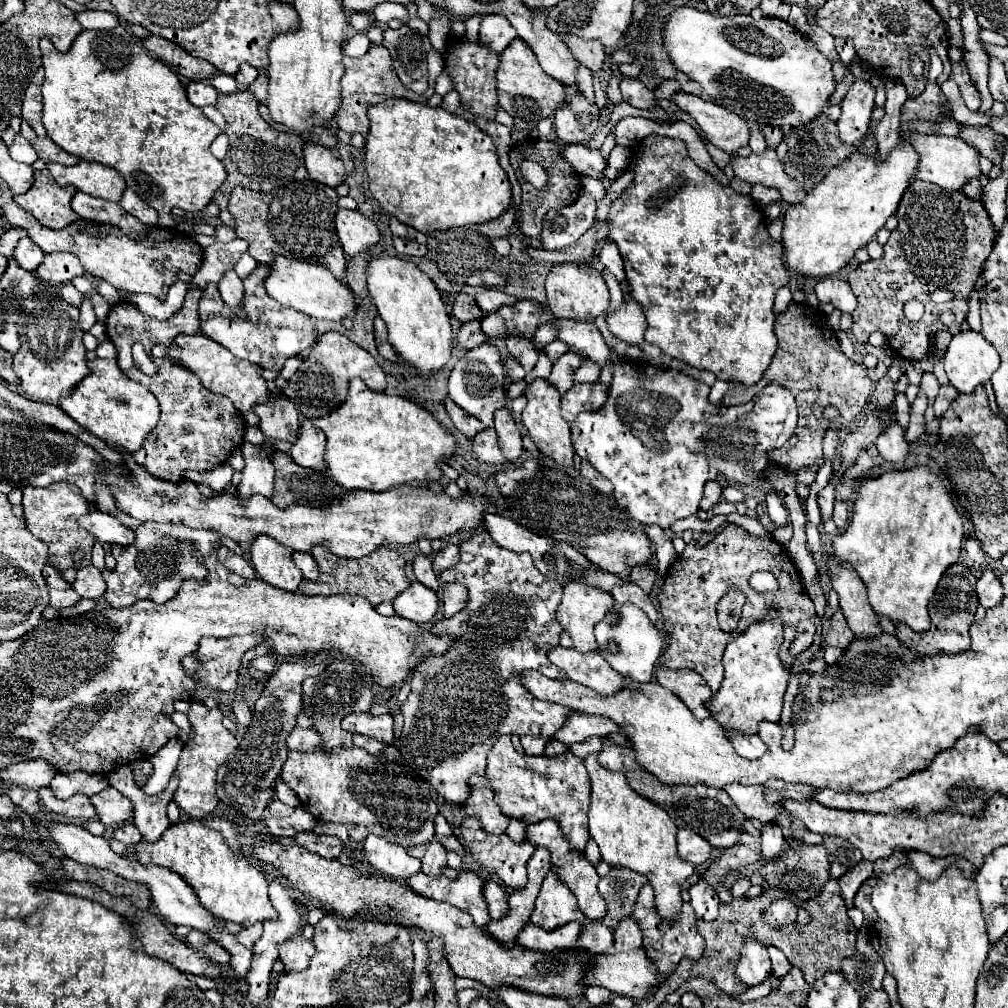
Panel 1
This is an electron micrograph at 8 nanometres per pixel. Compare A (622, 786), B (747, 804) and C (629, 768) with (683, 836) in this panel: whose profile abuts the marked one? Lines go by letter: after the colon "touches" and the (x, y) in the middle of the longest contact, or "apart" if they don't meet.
A: touches (678, 852)
B: apart
C: touches (698, 835)

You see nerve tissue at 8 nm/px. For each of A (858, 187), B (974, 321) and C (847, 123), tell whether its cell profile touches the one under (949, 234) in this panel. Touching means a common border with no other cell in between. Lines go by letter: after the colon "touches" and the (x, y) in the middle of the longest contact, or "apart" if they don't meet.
A: touches (902, 195)
B: touches (968, 303)
C: apart

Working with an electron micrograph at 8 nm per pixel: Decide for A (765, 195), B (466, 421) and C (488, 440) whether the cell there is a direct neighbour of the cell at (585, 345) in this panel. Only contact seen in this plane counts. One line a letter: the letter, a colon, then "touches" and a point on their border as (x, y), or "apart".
A: apart
B: apart
C: apart

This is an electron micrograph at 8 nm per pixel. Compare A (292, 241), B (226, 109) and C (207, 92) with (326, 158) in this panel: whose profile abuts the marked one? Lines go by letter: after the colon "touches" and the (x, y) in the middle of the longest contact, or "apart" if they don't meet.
A: touches (320, 182)
B: touches (303, 160)
C: apart

